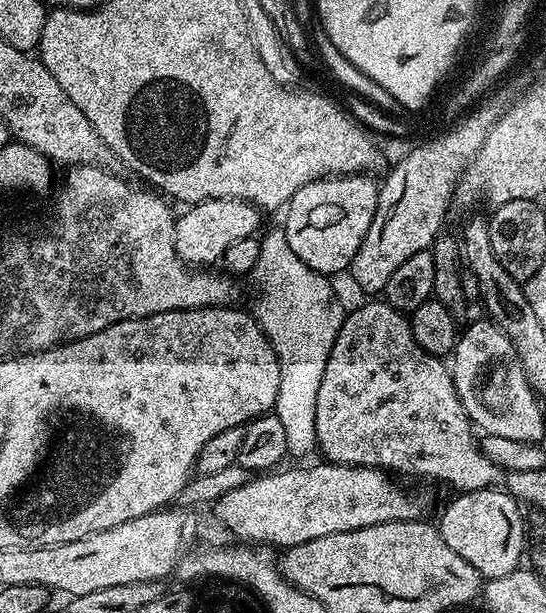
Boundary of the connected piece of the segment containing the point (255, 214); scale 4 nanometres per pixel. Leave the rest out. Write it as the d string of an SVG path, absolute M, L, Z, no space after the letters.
M216 198L194 202L186 210L189 211L182 218L180 215L175 222L175 252L185 261L186 266L212 267L224 259L227 248L231 248L235 240L254 237L262 229L262 211L258 210L252 202Z

